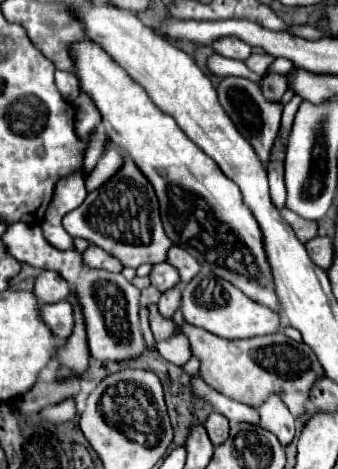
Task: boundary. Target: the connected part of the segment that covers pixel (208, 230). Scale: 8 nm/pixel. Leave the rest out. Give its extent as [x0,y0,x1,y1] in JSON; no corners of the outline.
[68,40,280,314]

